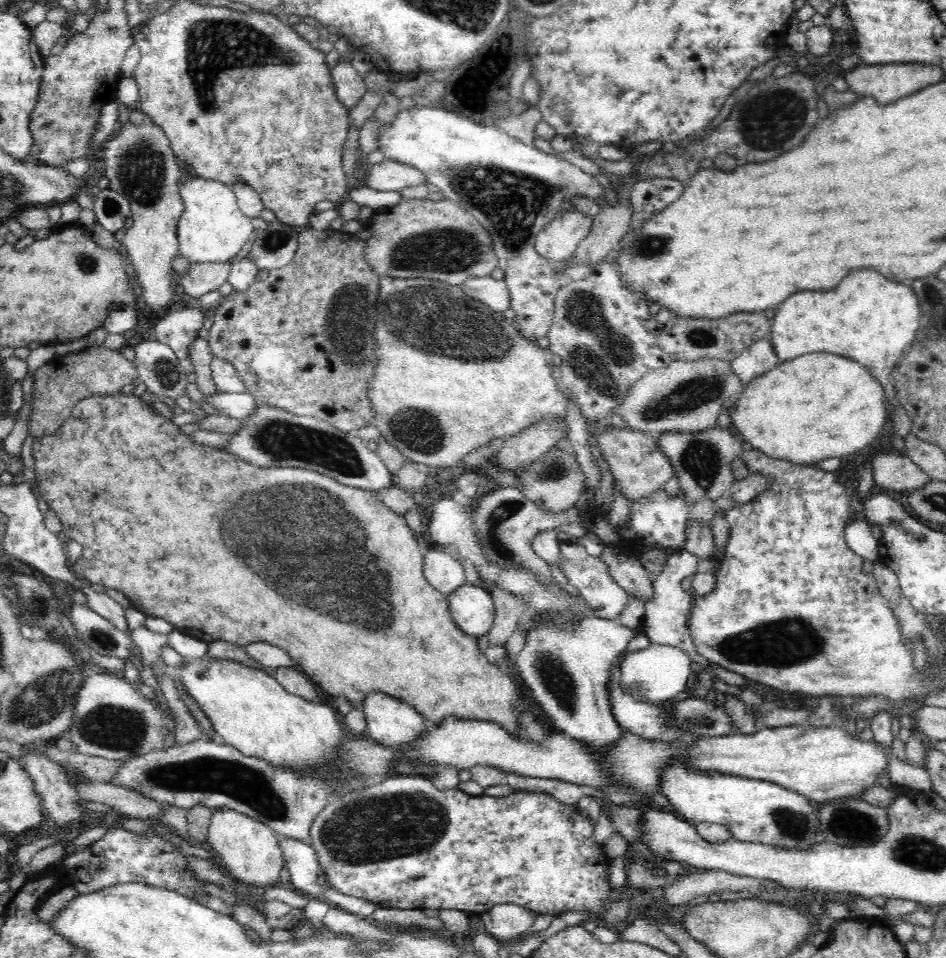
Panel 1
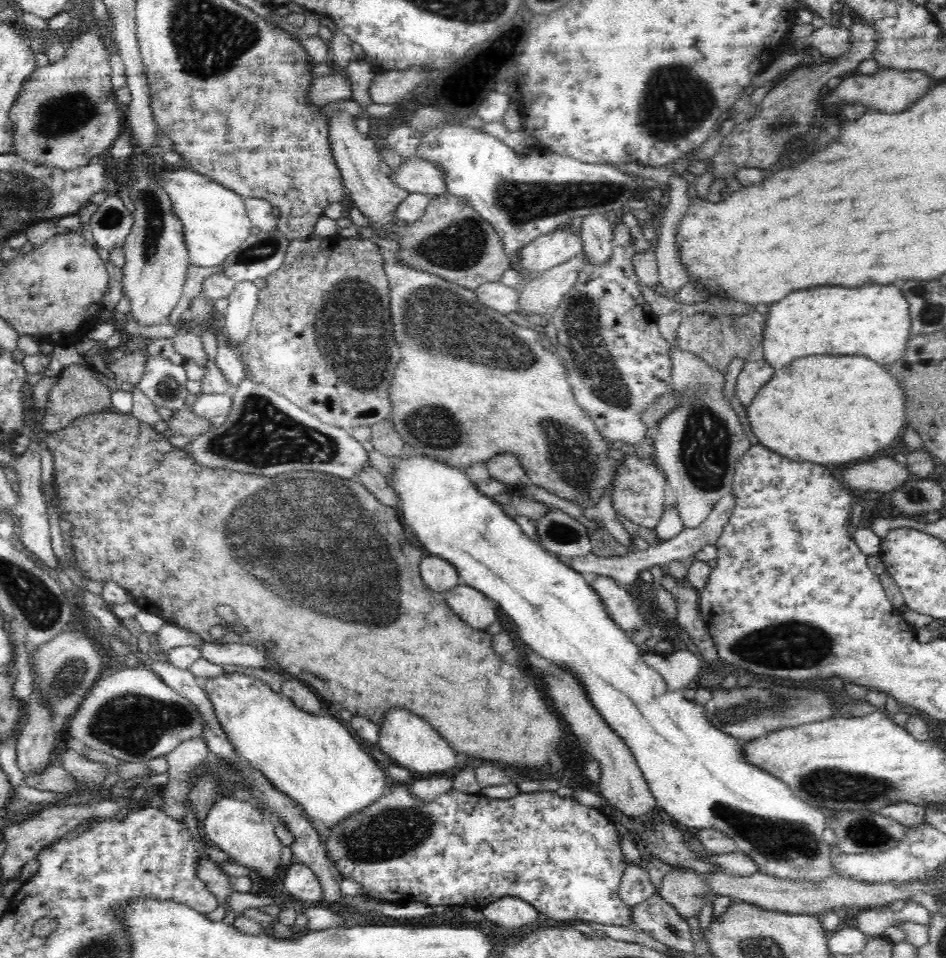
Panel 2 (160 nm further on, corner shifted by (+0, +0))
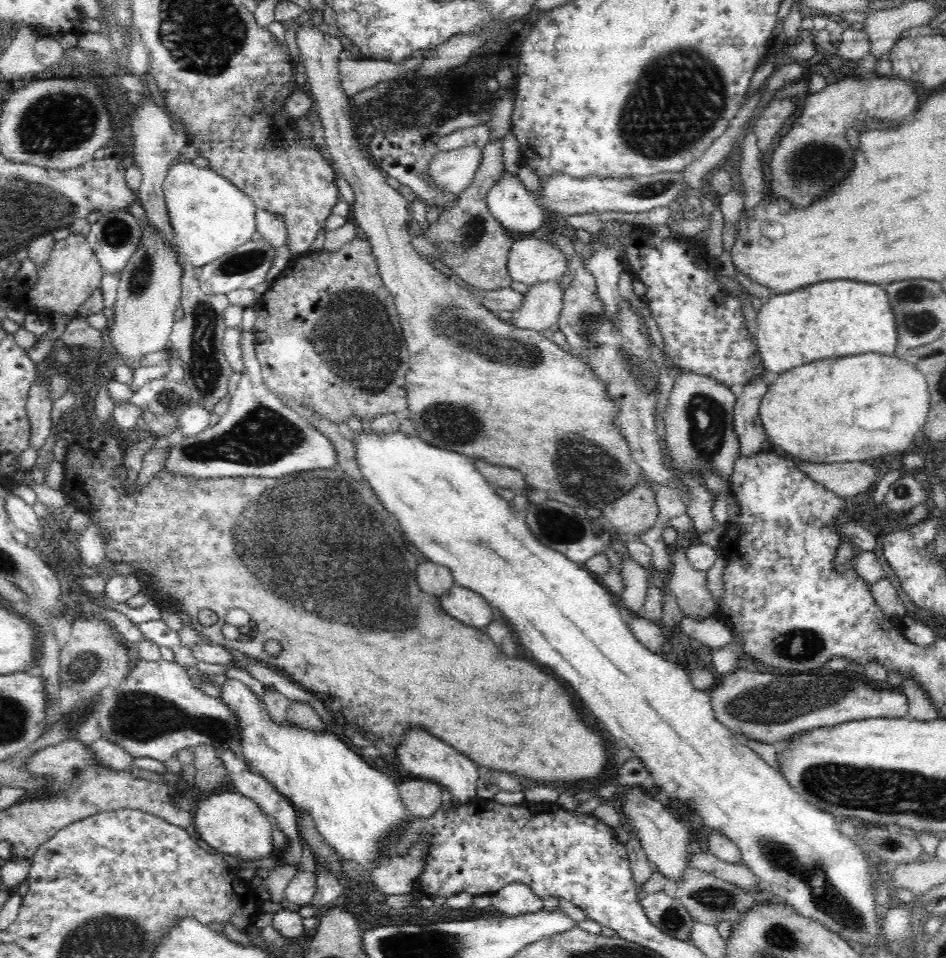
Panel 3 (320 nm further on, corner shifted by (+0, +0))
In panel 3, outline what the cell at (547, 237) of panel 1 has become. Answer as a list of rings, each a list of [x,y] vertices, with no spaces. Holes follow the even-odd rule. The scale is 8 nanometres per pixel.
[[[526,236],[513,242],[507,269],[512,280],[530,286],[559,279],[567,270],[566,257],[549,240]]]

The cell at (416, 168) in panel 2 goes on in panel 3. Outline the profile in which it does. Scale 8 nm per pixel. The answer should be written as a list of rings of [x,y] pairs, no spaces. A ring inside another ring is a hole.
[[[478,146],[439,151],[430,160],[430,179],[440,187],[440,191],[459,195],[470,186],[480,166],[483,149]]]

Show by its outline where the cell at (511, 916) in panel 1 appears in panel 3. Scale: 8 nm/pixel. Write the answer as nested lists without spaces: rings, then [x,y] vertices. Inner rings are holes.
[[[512,882],[490,895],[494,910],[504,915],[533,913],[544,907],[541,900],[528,886]]]

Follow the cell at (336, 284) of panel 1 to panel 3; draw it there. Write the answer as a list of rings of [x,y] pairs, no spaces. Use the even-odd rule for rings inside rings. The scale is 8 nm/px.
[[[355,239],[343,244],[337,251],[318,252],[318,258],[312,258],[310,252],[302,255],[292,255],[288,268],[274,278],[270,283],[269,289],[261,296],[255,306],[257,318],[253,326],[254,337],[256,337],[256,353],[259,364],[261,365],[262,377],[264,384],[268,389],[278,396],[282,401],[296,406],[303,406],[313,410],[315,416],[323,420],[338,424],[340,421],[347,423],[348,420],[356,416],[360,422],[370,420],[371,422],[380,416],[380,414],[398,414],[402,415],[408,412],[408,384],[407,375],[411,364],[411,357],[407,350],[406,342],[403,338],[402,325],[396,310],[394,297],[387,289],[378,270],[378,261],[372,253],[370,241]]]

